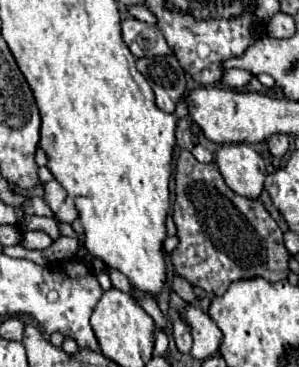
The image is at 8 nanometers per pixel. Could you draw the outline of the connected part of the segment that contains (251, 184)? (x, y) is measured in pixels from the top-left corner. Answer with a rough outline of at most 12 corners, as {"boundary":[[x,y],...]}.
{"boundary":[[246,143],[222,145],[216,165],[234,193],[256,199],[266,165]]}

